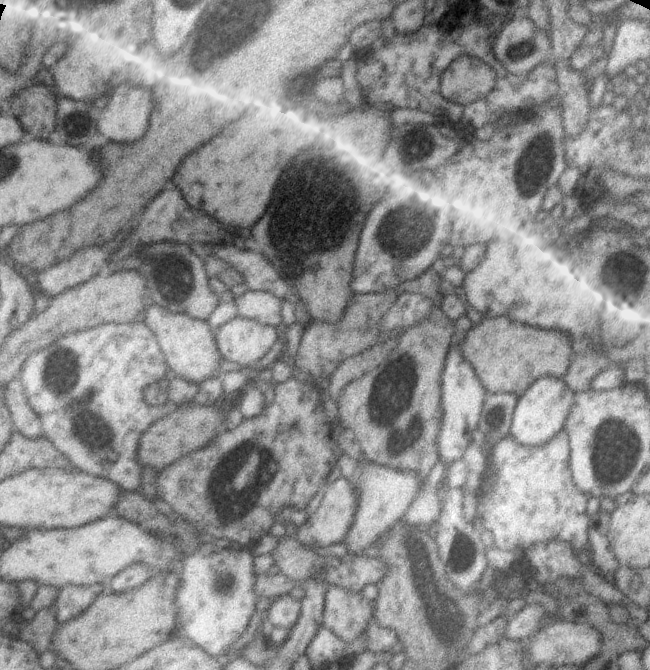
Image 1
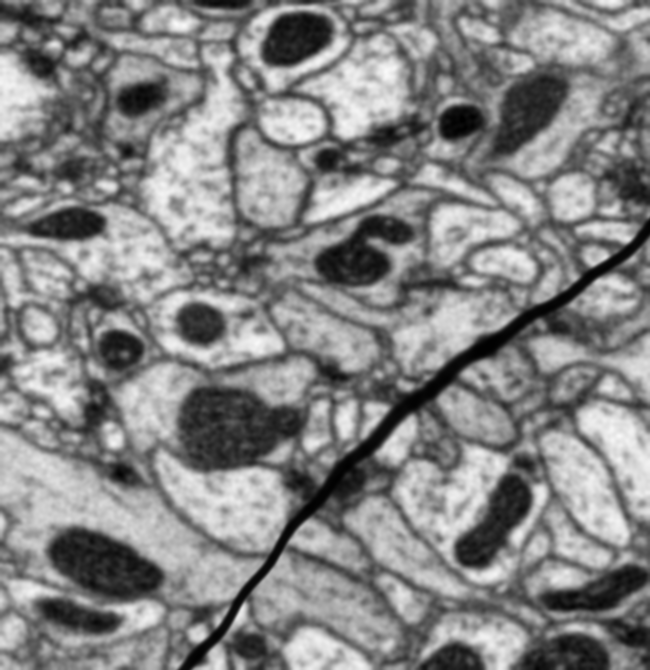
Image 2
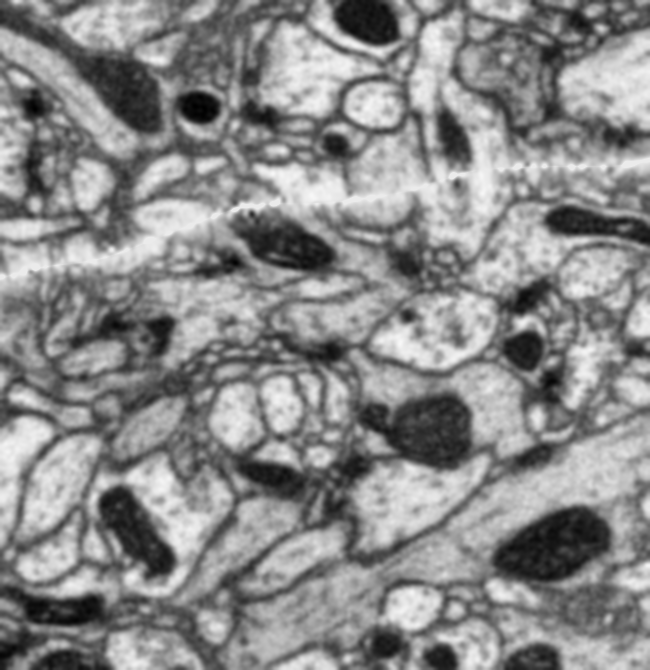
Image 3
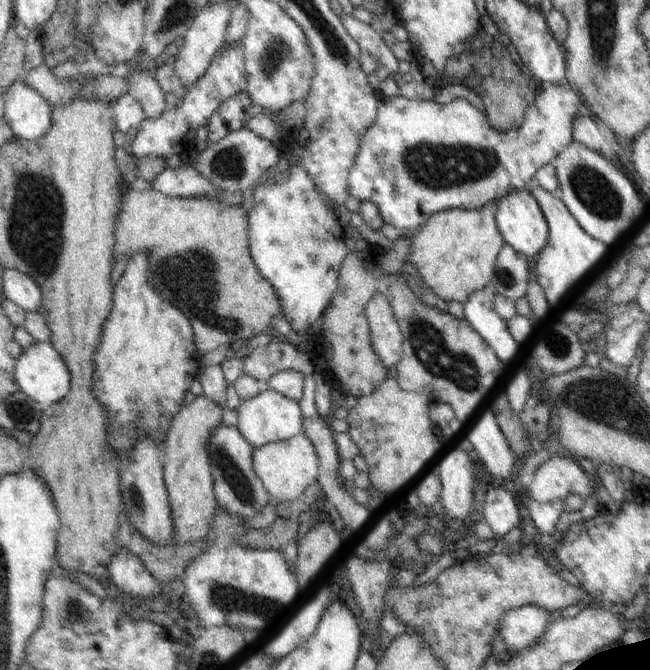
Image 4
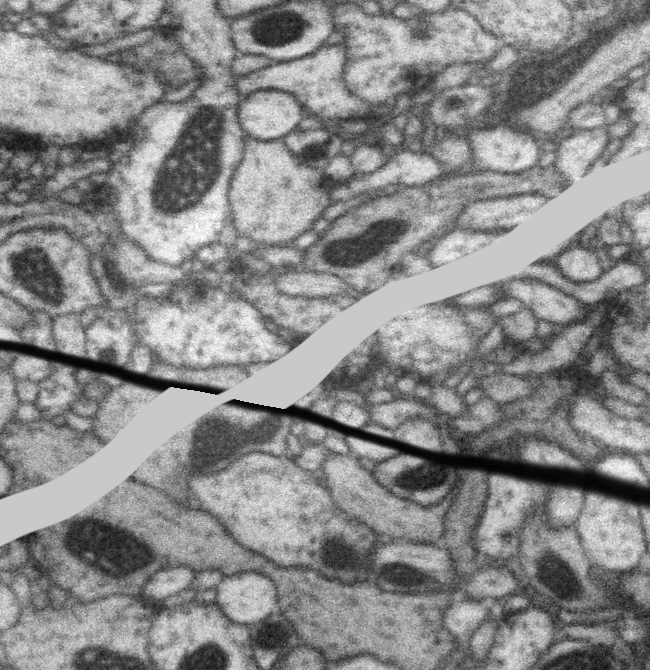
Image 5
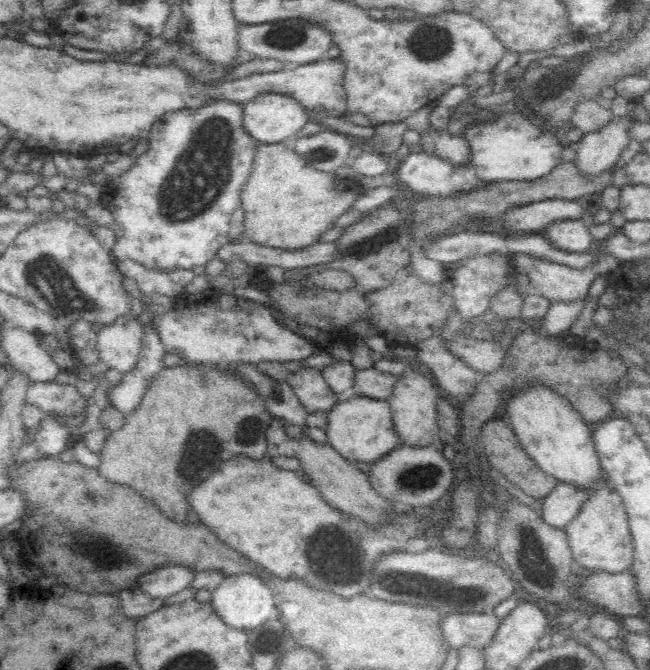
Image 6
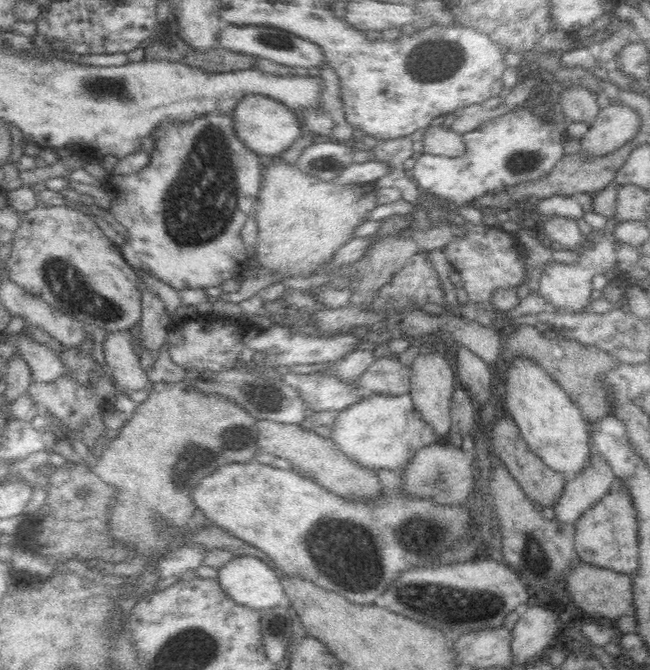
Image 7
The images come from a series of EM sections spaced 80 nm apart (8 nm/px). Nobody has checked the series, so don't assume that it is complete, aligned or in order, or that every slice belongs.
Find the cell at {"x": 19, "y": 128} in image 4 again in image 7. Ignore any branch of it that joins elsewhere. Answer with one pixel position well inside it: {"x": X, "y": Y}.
{"x": 2, "y": 501}

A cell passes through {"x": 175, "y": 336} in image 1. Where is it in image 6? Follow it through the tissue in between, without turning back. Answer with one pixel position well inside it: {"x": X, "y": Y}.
{"x": 414, "y": 413}

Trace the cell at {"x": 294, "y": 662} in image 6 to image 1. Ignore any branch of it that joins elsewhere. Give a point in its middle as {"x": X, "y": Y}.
{"x": 34, "y": 107}

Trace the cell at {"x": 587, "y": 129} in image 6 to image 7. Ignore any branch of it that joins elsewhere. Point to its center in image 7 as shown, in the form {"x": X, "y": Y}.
{"x": 580, "y": 106}

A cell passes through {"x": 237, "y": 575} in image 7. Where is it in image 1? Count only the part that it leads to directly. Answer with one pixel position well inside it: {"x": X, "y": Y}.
{"x": 125, "y": 118}

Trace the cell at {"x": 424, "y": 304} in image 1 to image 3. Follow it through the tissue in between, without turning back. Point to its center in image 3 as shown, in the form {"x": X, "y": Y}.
{"x": 437, "y": 331}

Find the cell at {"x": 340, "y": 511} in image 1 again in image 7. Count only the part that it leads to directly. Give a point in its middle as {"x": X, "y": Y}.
{"x": 570, "y": 288}

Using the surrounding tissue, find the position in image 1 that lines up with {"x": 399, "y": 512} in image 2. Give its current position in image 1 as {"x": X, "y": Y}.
{"x": 128, "y": 323}

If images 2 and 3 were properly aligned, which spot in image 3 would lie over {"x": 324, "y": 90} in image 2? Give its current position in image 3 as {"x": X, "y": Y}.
{"x": 337, "y": 71}

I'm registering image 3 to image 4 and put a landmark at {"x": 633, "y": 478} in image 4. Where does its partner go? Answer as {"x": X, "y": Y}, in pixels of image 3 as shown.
{"x": 49, "y": 104}

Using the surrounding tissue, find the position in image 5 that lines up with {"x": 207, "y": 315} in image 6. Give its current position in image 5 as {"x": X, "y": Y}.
{"x": 196, "y": 314}

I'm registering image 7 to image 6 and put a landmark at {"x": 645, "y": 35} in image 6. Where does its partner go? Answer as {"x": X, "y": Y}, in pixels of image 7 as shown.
{"x": 641, "y": 29}

